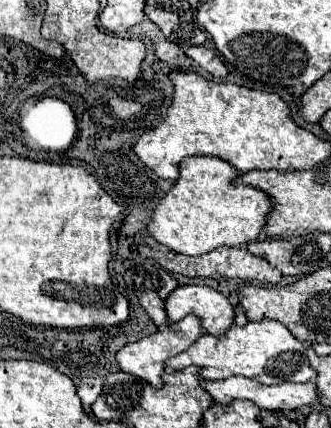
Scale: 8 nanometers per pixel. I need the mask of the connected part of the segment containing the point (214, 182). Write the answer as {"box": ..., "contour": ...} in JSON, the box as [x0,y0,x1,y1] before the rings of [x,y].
{"box":[149,156,273,256],"contour":[[[191,156],[181,162],[181,176],[159,200],[149,232],[157,242],[177,254],[203,256],[215,248],[243,248],[259,238],[273,210],[273,198],[247,184],[235,184],[241,176],[235,166],[215,156]]]}

